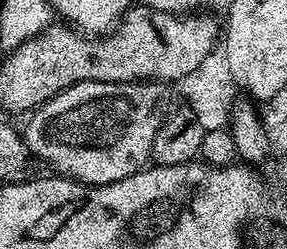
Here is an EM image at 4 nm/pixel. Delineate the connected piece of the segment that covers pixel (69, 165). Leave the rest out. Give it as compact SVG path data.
M152 80L125 83L82 81L44 101L26 118L27 126L21 129L23 141L36 162L52 165L56 174L70 177L72 181L81 181L84 185L108 185L120 181L138 173L151 161L153 139L168 108L167 93L162 88L160 82Z

